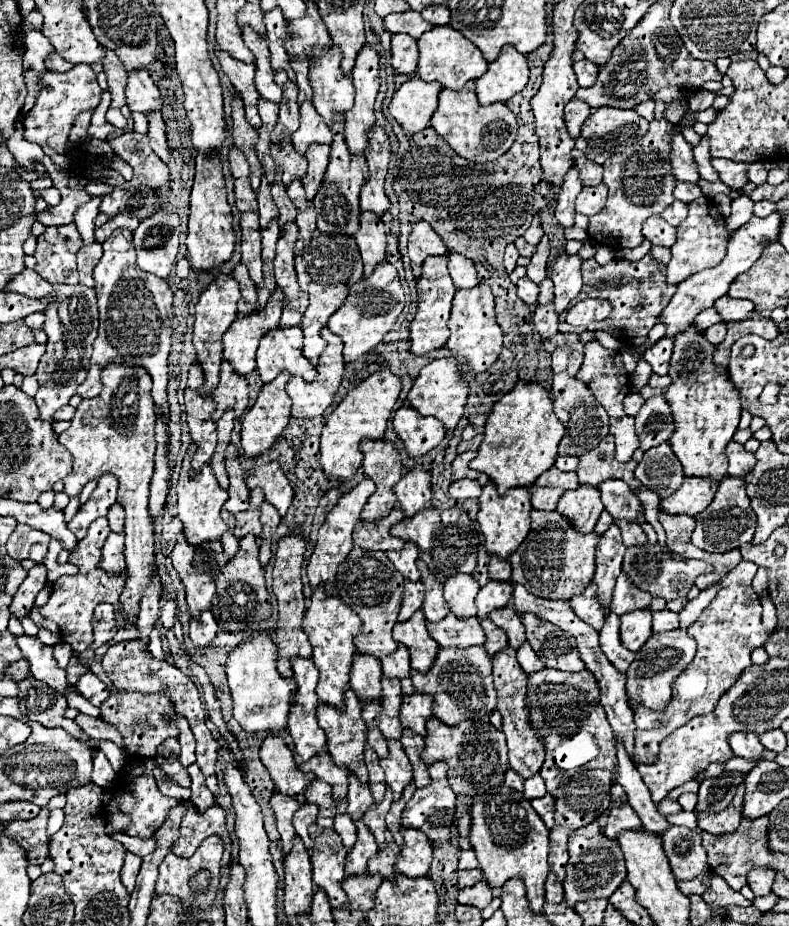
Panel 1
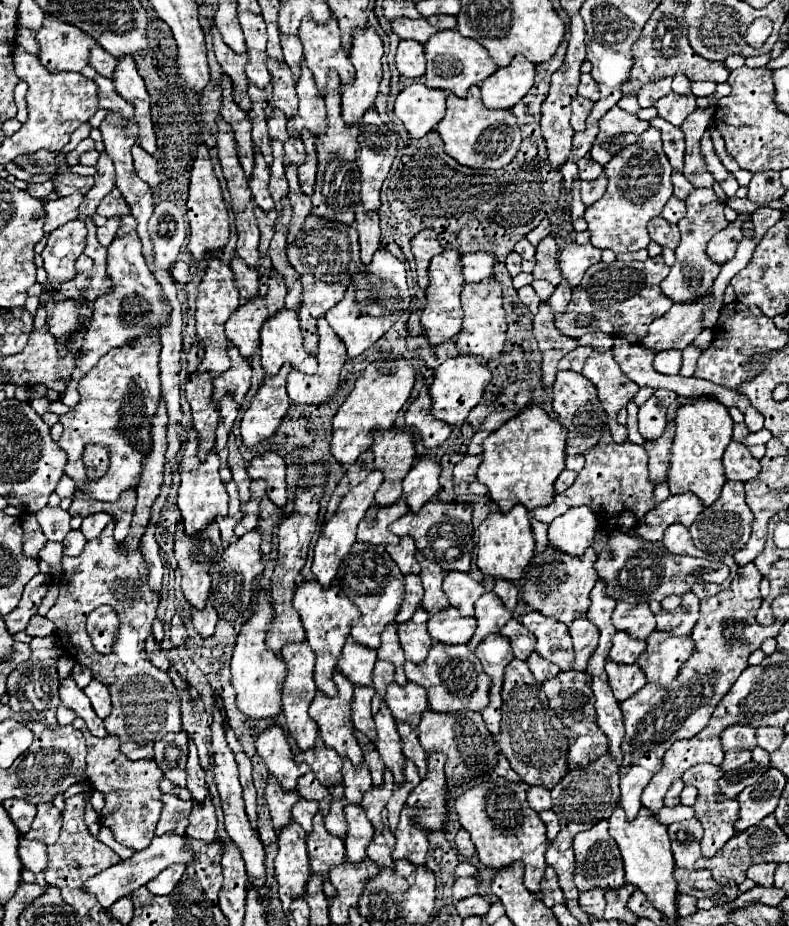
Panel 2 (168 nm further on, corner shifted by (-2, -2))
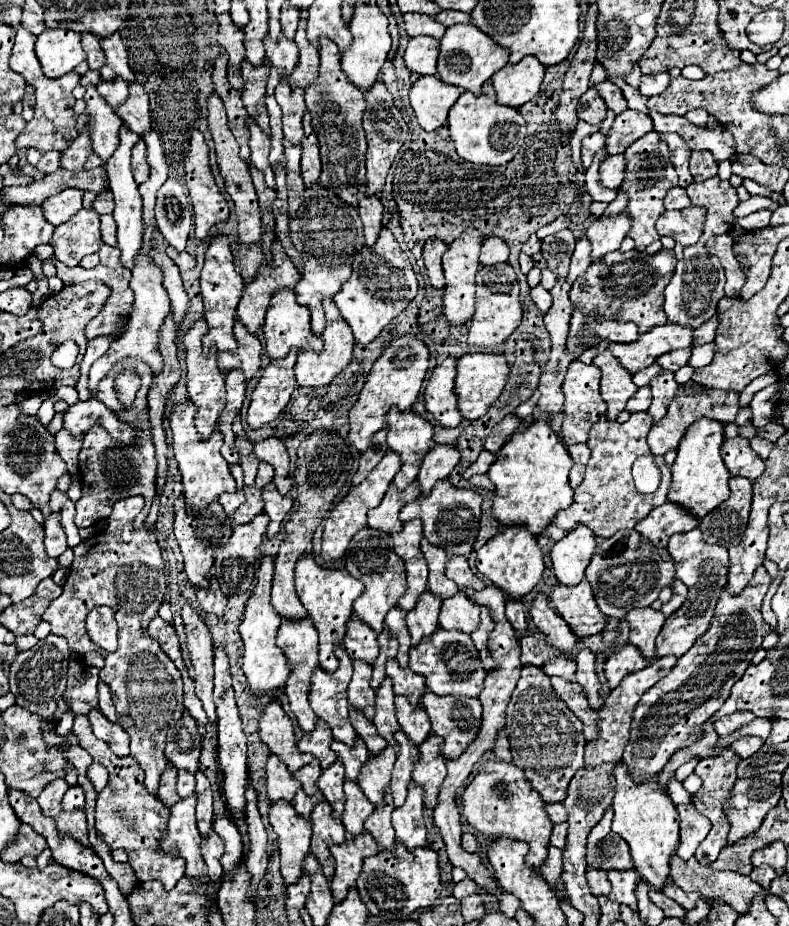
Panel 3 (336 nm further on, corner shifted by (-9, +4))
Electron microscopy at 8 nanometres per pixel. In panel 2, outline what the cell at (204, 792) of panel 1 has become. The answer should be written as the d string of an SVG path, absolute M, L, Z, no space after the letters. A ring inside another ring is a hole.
M210 797L204 807L194 807L190 815L190 825L186 827L184 835L188 839L200 839L206 843L212 843L216 839L216 811Z

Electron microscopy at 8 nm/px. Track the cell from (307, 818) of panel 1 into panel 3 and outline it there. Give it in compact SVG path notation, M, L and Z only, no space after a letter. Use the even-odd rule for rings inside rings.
M301 789L301 791L295 795L295 799L293 799L293 807L295 807L295 811L297 811L299 815L303 815L305 819L309 819L311 809L313 809L317 803L319 803L319 797L317 797L317 795L309 797L303 789Z

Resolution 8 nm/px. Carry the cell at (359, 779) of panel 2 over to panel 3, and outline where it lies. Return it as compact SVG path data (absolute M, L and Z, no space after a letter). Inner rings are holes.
M361 739L355 741L355 747L347 747L345 743L337 743L333 741L331 743L331 749L337 753L337 757L343 761L345 765L345 777L349 781L357 781L359 779L359 773L363 769L363 765L369 761L369 751L367 747L363 745Z

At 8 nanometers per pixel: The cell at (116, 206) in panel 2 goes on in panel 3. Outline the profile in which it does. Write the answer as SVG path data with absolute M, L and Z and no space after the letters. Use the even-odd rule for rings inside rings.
M105 191L105 193L97 195L93 207L95 207L95 211L97 211L99 215L103 215L103 213L113 213L115 201L113 201L113 197L111 197L111 191Z

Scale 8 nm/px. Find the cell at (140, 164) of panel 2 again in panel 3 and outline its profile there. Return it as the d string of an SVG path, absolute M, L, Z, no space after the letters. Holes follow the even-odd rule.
M137 141L133 147L133 177L137 183L147 181L149 177L149 165L147 165L147 145L143 141Z

